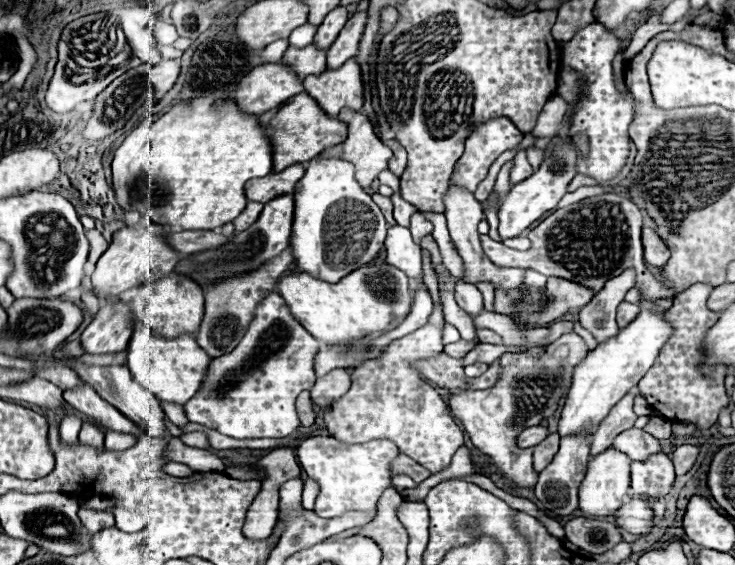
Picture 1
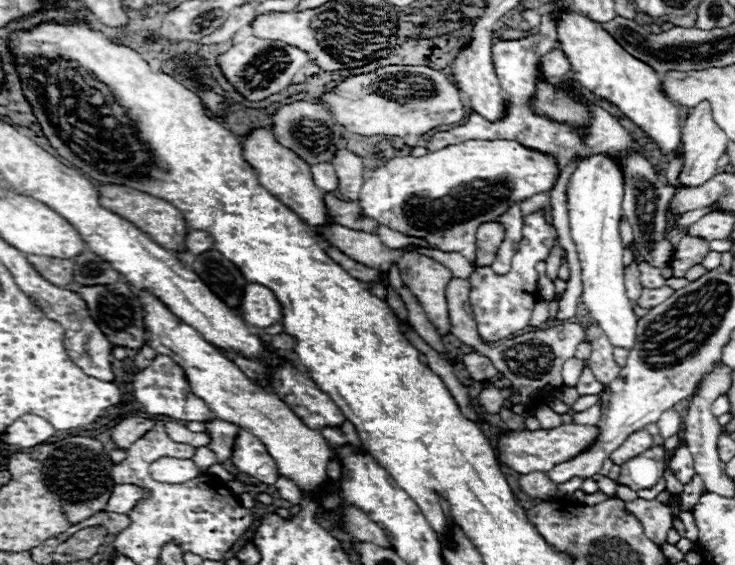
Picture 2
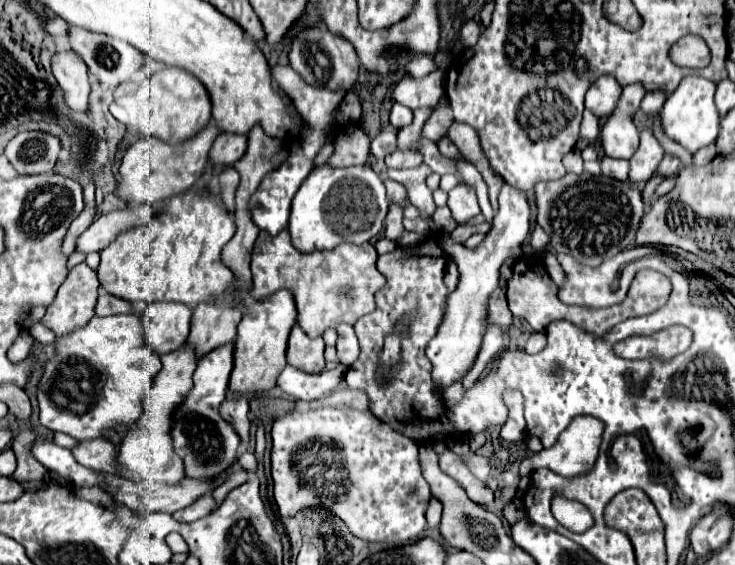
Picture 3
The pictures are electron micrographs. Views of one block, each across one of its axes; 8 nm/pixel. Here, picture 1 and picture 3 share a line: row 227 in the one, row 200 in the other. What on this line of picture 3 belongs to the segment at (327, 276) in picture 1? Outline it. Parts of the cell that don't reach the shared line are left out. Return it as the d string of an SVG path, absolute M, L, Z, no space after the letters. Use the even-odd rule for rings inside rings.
M316 166L302 182L292 200L288 232L300 252L332 250L342 242L362 244L378 236L388 212L386 188L380 176L368 166L332 168Z

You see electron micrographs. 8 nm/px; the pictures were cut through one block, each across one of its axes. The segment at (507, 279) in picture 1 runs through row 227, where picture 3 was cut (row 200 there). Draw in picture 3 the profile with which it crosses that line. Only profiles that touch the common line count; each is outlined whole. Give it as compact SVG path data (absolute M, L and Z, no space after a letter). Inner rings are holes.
M458 184L448 192L448 208L452 210L452 216L458 224L464 224L472 216L480 214L480 206L476 200L476 190L468 184Z

